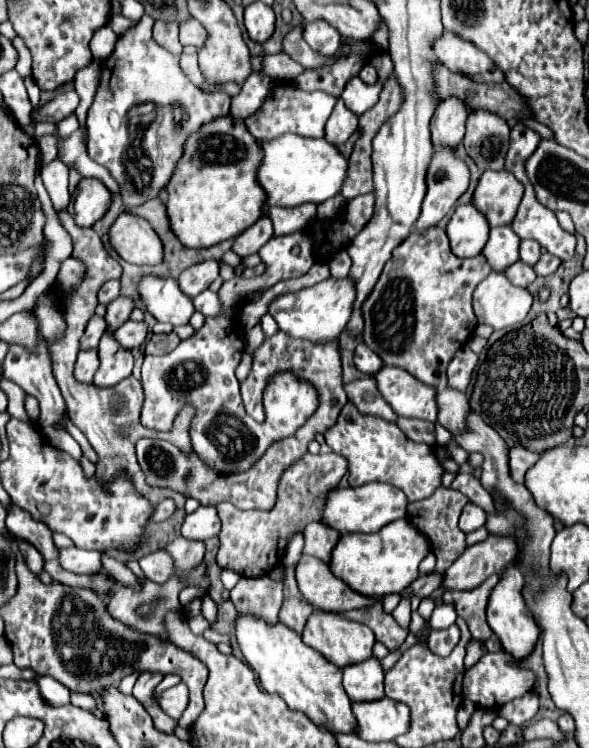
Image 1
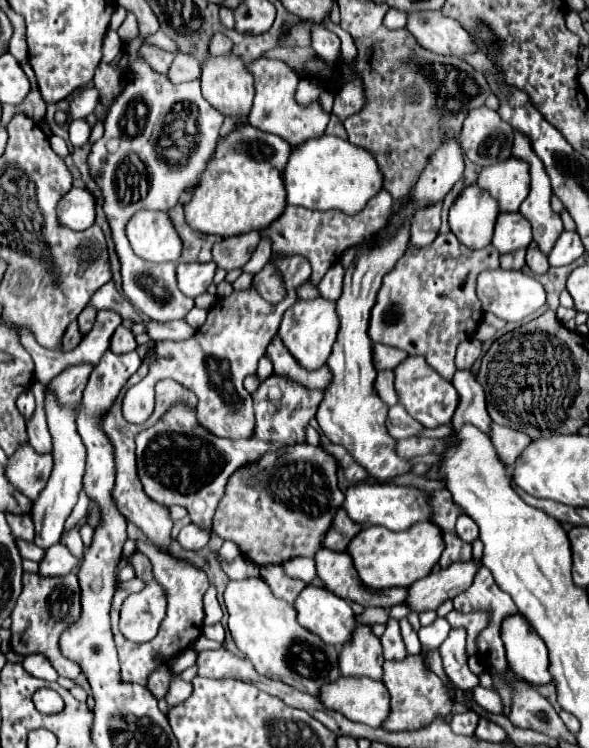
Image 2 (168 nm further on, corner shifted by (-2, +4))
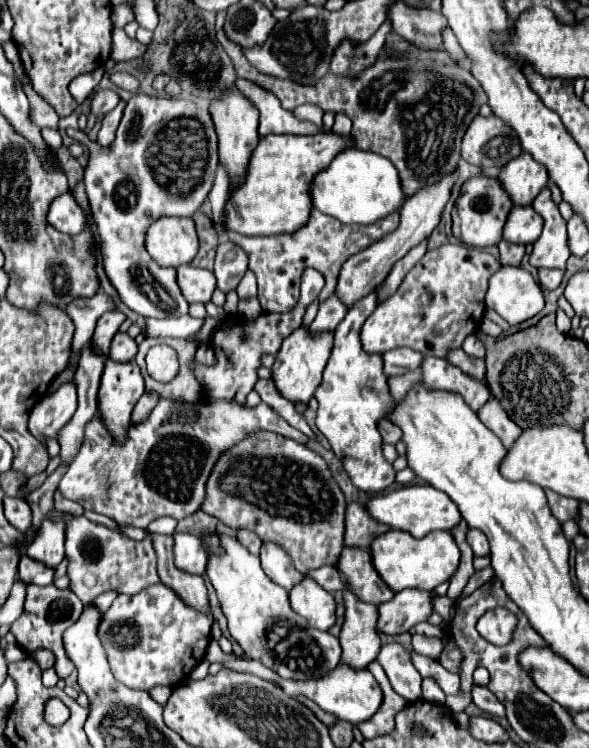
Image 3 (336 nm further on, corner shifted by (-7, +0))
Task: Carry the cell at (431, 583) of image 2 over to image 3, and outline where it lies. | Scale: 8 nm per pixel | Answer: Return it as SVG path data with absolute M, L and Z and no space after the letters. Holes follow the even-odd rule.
M404 589L396 593L392 601L378 607L378 631L384 631L388 635L410 631L416 623L422 623L432 615L434 597L434 591L422 589Z

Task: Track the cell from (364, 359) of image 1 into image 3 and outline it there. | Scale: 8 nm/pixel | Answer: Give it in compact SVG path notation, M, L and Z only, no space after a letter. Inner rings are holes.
M398 347L398 349L392 349L388 353L382 355L384 357L384 373L386 377L394 377L394 375L404 375L408 371L414 371L420 367L424 355L414 351L414 349L408 349L408 347Z

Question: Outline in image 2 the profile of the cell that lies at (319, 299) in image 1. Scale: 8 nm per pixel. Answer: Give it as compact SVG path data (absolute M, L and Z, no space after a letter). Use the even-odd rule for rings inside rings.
M317 297L313 301L299 299L299 305L293 305L283 315L283 321L279 327L279 337L281 337L283 345L287 347L287 351L299 361L301 367L305 367L307 371L315 371L325 365L325 361L331 353L331 347L335 343L337 329L339 329L339 319L335 317L333 301L323 301L321 297Z

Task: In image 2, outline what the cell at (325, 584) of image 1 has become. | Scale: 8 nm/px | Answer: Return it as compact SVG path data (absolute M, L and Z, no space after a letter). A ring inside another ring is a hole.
M321 549L315 555L315 563L321 581L331 593L363 607L393 607L403 603L403 593L407 593L407 589L371 589L363 585L347 551L335 553L331 549Z

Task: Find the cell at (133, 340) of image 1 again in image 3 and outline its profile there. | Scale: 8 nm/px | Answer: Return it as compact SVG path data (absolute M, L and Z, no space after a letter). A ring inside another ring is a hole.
M116 333L116 337L112 339L112 345L110 345L110 359L112 361L132 361L136 357L136 341L128 335L128 333Z

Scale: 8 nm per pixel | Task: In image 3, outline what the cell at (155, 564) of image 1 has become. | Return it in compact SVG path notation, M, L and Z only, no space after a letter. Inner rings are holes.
M74 517L72 523L66 525L66 557L70 589L84 605L92 603L100 593L110 589L134 595L144 587L160 581L156 573L156 553L152 549L150 537L144 541L132 541L104 525L88 521L86 517Z

